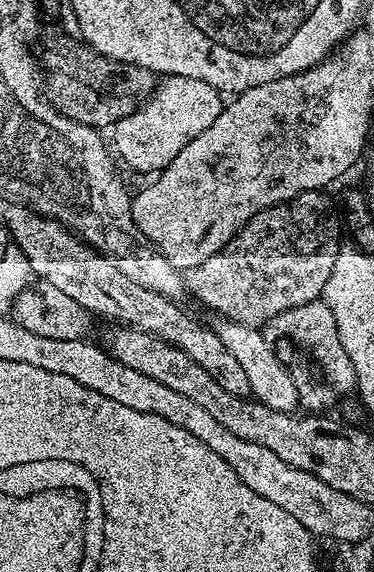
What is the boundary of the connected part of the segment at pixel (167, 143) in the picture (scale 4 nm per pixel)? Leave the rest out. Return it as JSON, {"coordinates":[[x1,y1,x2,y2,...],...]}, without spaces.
{"coordinates":[[177,75,161,78,139,106,116,122,116,147,121,157,136,171,163,171,186,144,214,125,214,117,222,110,220,99,221,92,206,85,206,81]]}

